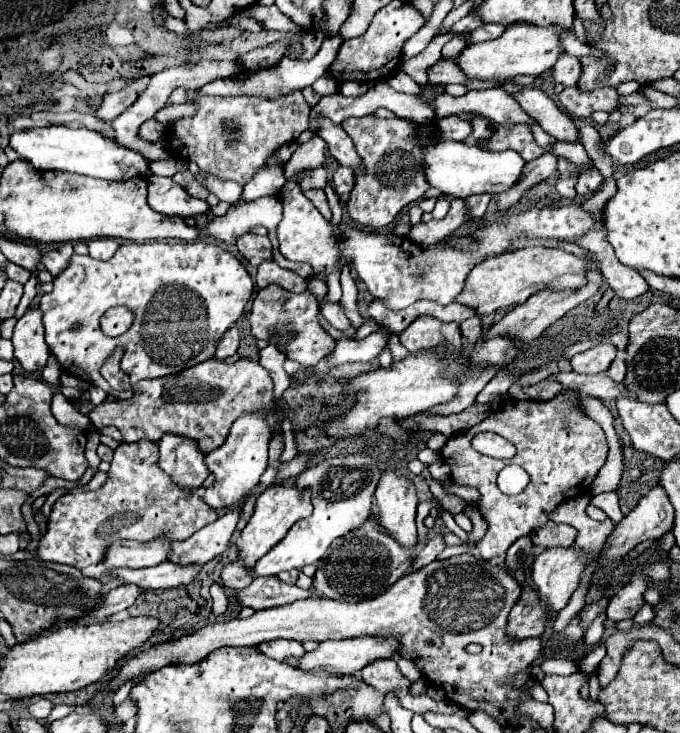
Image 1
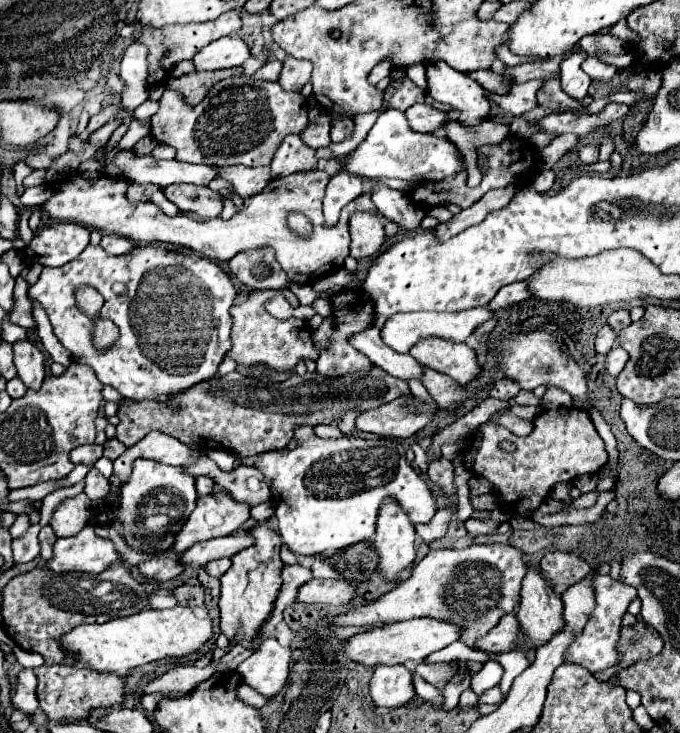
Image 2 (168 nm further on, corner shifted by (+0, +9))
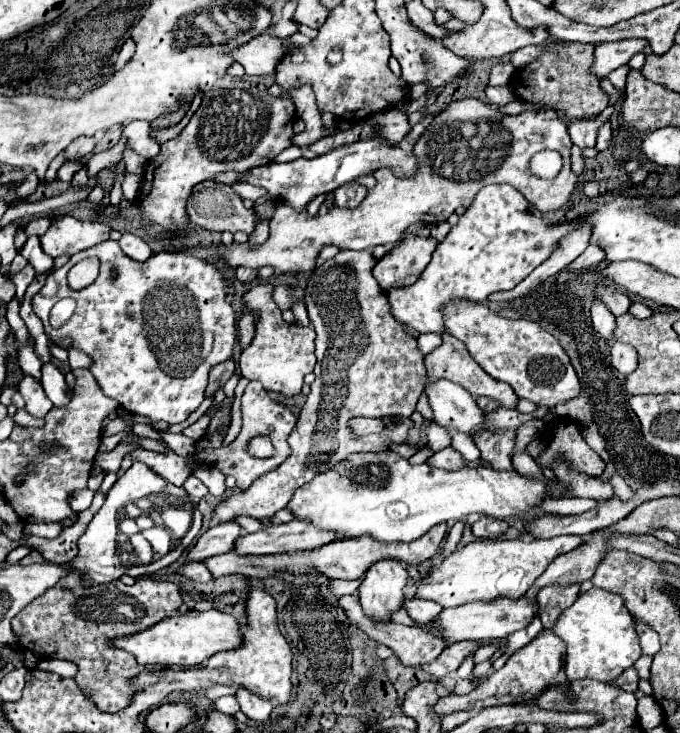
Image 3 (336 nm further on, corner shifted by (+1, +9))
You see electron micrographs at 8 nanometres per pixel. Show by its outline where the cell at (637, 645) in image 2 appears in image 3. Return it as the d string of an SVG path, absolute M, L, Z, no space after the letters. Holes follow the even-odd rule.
M631 668L631 670L627 670L627 674L623 678L619 678L619 688L627 690L627 692L635 692L637 690L637 682L639 682L637 670Z

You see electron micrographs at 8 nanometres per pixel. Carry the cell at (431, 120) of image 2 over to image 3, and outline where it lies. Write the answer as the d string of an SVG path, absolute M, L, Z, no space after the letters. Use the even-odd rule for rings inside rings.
M389 108L389 110L383 110L375 116L371 116L371 124L373 126L379 126L381 130L377 132L379 138L385 138L389 144L397 144L405 138L405 134L409 132L409 122L407 122L407 116L397 112L395 108Z

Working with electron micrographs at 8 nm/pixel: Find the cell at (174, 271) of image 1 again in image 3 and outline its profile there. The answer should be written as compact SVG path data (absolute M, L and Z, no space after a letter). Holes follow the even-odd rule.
M115 240L101 242L99 246L75 254L65 266L57 268L47 278L45 286L33 296L33 312L45 324L45 332L51 340L57 342L59 338L73 338L73 348L79 348L93 358L91 372L109 398L121 402L121 408L129 410L131 414L149 416L151 420L163 420L167 424L179 424L197 410L205 398L209 370L215 364L229 360L237 344L235 312L225 300L225 284L213 264L197 256L169 252L155 254L155 258L149 258L147 262L135 262L127 258ZM89 256L97 256L101 262L97 280L83 290L71 290L67 284L67 272L71 266ZM113 266L117 266L117 278L111 278ZM61 298L73 298L75 312L69 322L53 328L49 322L49 312Z

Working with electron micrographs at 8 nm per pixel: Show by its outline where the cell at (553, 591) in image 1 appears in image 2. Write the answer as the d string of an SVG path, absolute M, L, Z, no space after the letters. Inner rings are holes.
M528 568L522 580L522 600L518 610L518 620L524 632L524 642L518 644L520 650L530 650L548 642L562 624L562 600L552 590L544 572Z

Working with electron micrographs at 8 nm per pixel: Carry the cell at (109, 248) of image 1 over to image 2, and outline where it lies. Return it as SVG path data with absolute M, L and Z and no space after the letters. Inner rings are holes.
M108 234L108 236L102 236L100 240L100 246L108 252L108 254L126 254L128 250L132 250L132 242L124 236L118 236L118 234Z

